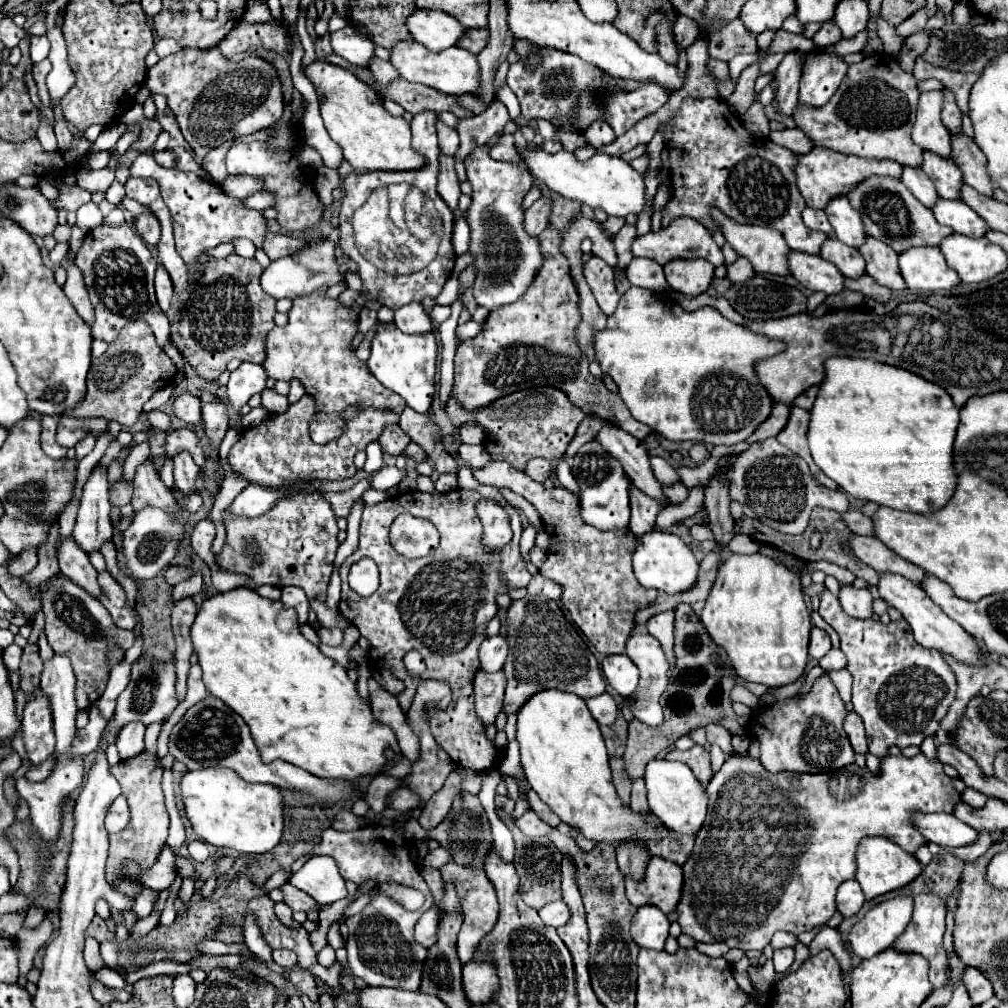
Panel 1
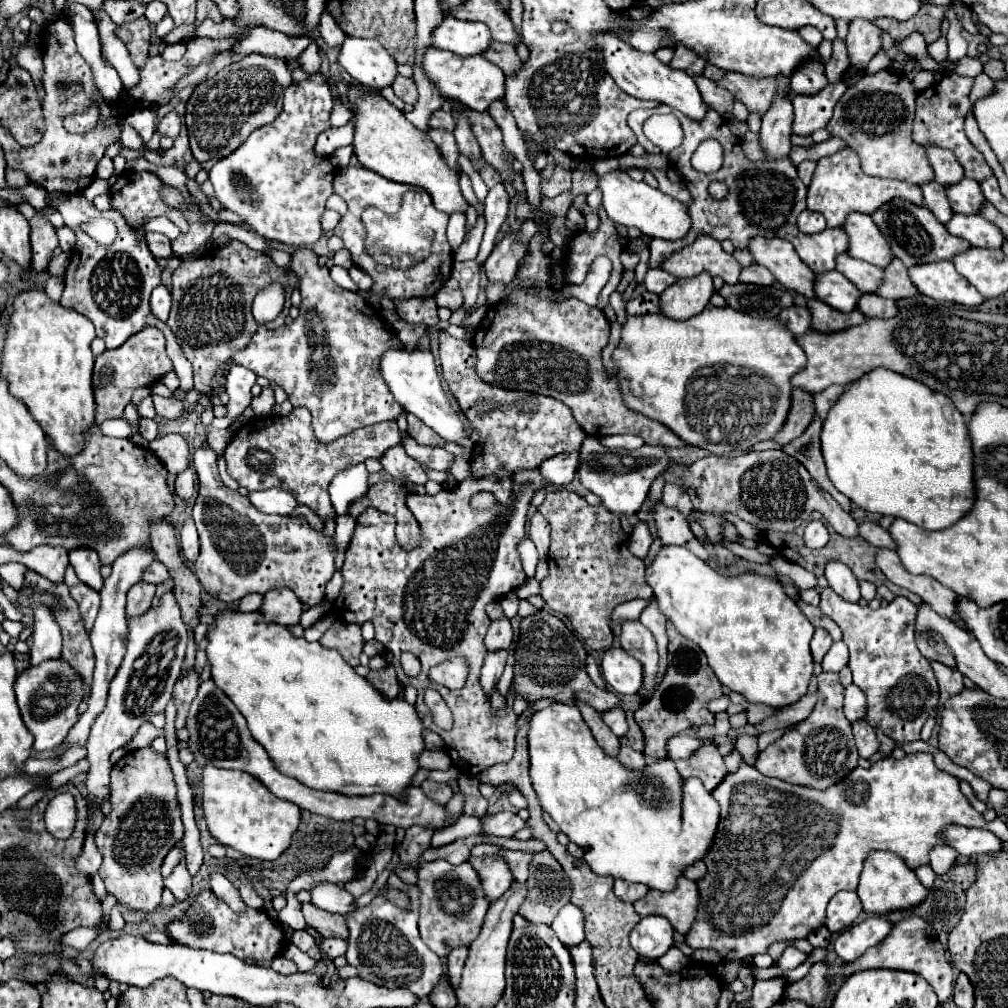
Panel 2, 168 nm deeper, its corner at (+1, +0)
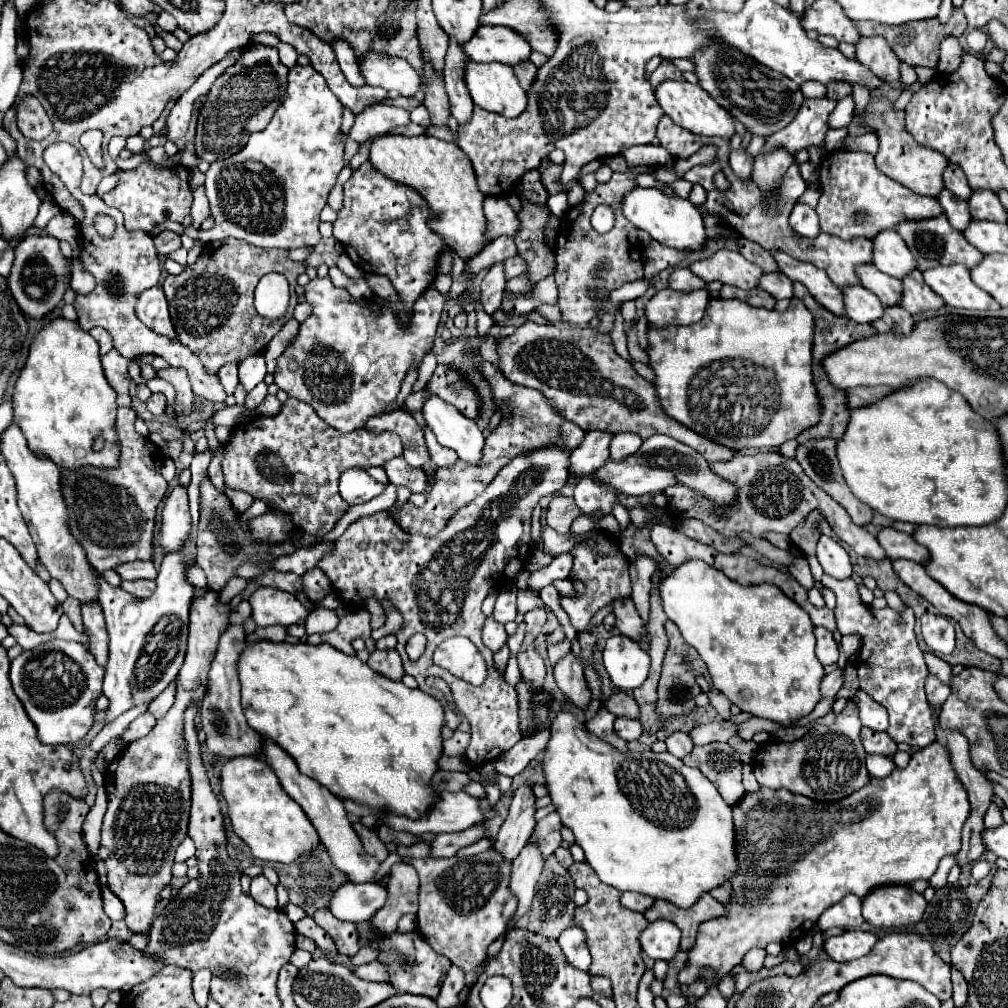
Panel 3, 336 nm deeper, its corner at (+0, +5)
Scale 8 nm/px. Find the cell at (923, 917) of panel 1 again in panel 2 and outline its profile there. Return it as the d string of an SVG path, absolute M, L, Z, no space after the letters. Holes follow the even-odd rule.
M910 915L908 919L900 919L890 935L880 941L876 947L870 947L860 959L852 961L846 965L844 969L844 975L852 975L856 971L862 971L862 969L902 969L902 971L912 971L912 973L918 973L920 977L924 977L936 991L938 995L938 1001L944 1003L950 999L952 991L954 991L954 973L952 973L952 965L948 963L946 959L946 953L940 945L940 941L936 939L936 933L932 931L932 925L926 923L922 917L918 915Z

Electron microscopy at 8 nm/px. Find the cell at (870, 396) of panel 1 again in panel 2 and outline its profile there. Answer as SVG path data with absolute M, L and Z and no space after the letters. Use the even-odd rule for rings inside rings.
M878 367L878 369L872 369L868 375L856 379L856 383L846 385L846 391L830 407L828 417L824 419L820 441L822 441L822 455L824 455L824 463L826 463L830 481L834 483L834 487L838 491L842 491L850 501L860 505L864 511L902 517L902 519L906 519L906 521L910 521L910 523L914 523L914 525L918 525L922 529L940 531L940 529L950 527L952 523L956 523L972 507L972 499L974 499L974 495L972 495L974 493L974 489L972 489L972 447L970 447L970 439L968 439L966 419L946 395L942 395L938 391L932 391L930 387L926 387L924 383L920 383L916 379L904 377L904 375L888 371L884 367Z

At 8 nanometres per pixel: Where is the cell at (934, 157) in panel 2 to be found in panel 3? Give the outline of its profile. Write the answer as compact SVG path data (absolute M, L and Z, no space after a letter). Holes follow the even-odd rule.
M949 164L949 166L945 168L943 182L945 182L945 188L947 188L947 190L951 190L957 198L961 198L961 200L965 200L965 202L969 200L969 194L971 194L973 190L969 188L965 174L963 174L957 166Z

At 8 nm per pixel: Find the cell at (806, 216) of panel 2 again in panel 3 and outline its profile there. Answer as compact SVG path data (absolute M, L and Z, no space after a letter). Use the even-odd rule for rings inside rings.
M797 202L797 206L793 208L791 216L789 216L789 224L791 228L801 234L801 236L809 236L809 238L815 238L821 228L819 228L819 218L817 218L817 212L815 208L807 206L807 204L801 204Z

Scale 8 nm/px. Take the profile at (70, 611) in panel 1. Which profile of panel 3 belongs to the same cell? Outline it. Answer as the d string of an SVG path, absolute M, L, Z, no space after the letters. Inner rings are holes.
M67 598L67 600L63 602L63 610L65 610L65 614L71 618L73 626L75 626L79 632L83 632L83 620L81 620L81 604L79 604L77 600L73 600L73 598Z

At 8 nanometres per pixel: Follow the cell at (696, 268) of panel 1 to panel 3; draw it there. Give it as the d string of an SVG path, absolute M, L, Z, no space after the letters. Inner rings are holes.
M663 288L647 302L645 320L657 330L665 326L689 326L703 318L707 302L709 294L705 290L683 294Z

